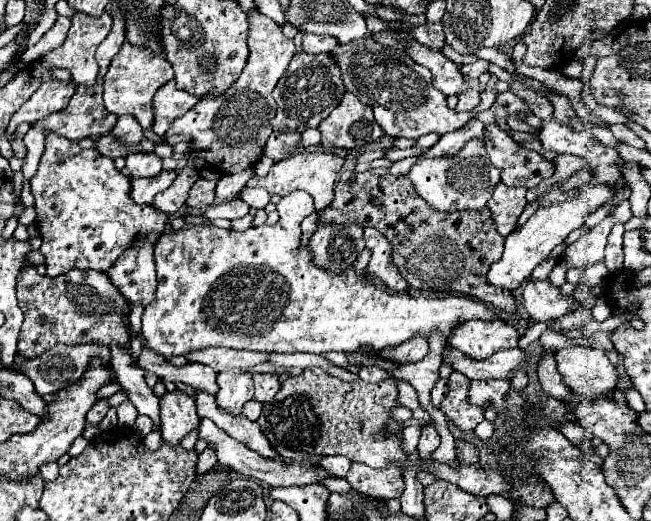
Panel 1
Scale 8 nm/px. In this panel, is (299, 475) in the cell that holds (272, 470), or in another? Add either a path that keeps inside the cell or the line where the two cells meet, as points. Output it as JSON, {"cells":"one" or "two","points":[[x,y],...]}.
{"cells":"one","points":[[286,475]]}

